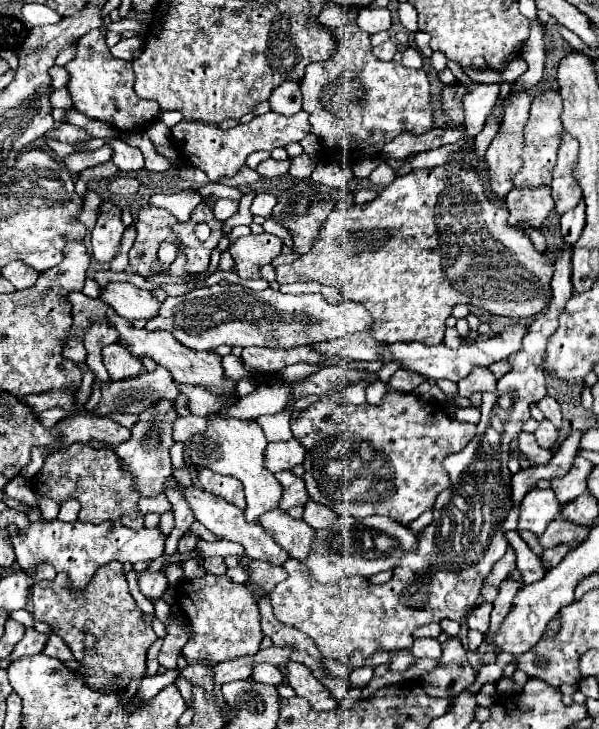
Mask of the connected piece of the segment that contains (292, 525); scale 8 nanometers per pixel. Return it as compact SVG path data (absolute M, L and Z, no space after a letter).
M277 509L263 515L259 521L267 531L273 531L275 541L289 553L293 559L307 559L311 553L311 543L315 541L317 529L303 523L303 519L293 519L289 513Z

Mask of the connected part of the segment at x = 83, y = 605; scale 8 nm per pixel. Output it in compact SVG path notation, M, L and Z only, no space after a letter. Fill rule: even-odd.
M107 563L107 567L99 567L83 591L67 591L67 575L57 573L53 581L39 581L31 595L35 619L49 623L71 647L75 659L83 661L79 671L87 675L89 687L123 691L131 679L145 673L147 649L157 641L157 635L141 621L141 609L129 593L121 563ZM83 631L91 631L99 637L99 647L95 647L95 651L83 651Z

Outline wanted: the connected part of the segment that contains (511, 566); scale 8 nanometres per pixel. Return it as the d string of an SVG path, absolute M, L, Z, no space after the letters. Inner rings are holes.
M509 547L507 553L505 553L505 557L499 559L499 563L495 563L495 567L491 569L491 573L485 577L485 585L495 585L495 587L499 587L501 581L503 581L509 573L513 573L513 571L515 571L515 553L513 553L513 549Z

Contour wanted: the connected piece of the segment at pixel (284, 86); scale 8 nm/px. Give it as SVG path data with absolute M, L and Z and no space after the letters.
M283 81L269 99L271 111L281 115L295 115L301 109L301 91L297 81Z

